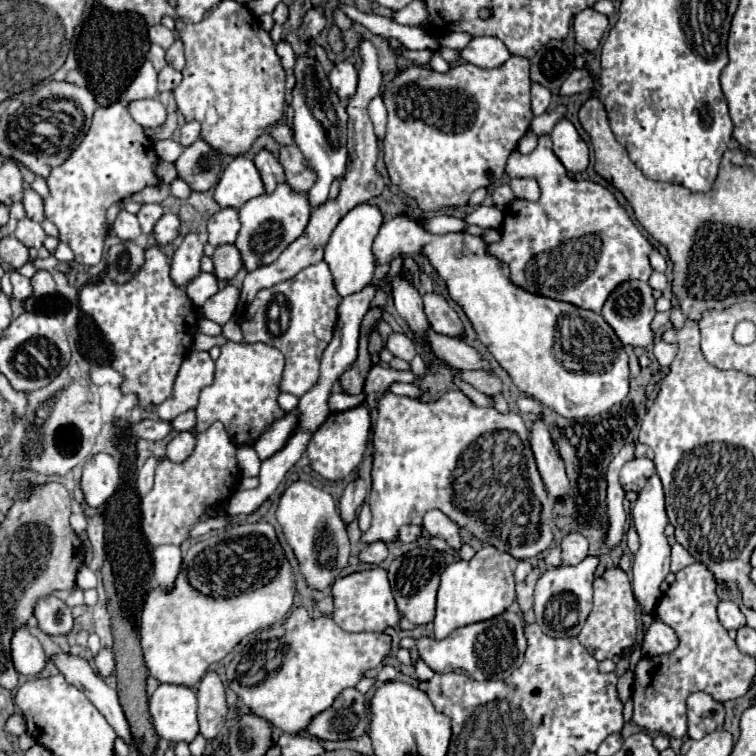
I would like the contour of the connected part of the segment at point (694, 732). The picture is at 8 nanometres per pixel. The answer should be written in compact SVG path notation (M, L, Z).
M694 692L686 700L688 708L688 736L698 740L708 732L722 728L724 724L724 706L716 702L706 692Z

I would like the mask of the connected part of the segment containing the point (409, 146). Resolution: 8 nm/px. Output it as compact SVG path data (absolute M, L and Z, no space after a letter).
M510 56L510 60L506 60L502 66L494 68L494 70L478 68L478 66L468 64L468 62L452 66L450 72L446 72L446 74L440 74L440 72L434 72L434 70L428 70L428 68L422 68L422 66L408 66L406 70L402 70L386 86L386 90L382 94L382 100L384 100L386 110L388 110L388 130L386 130L386 138L384 138L384 164L386 164L386 170L388 170L388 176L392 180L392 184L396 184L406 196L414 198L418 208L424 210L424 212L438 212L438 210L448 208L448 206L466 206L470 194L476 188L496 184L504 174L504 166L506 166L506 160L508 160L510 152L516 150L518 140L526 134L526 130L530 128L530 122L534 118L532 110L530 110L530 84L532 82L530 82L528 70L530 70L530 60L522 58L522 56Z

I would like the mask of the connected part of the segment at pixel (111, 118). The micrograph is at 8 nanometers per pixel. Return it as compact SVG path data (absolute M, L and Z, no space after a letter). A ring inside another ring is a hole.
M120 102L108 108L96 108L92 126L82 144L46 178L50 188L50 196L44 200L46 218L54 222L60 232L60 242L72 248L78 264L94 266L102 260L102 248L108 234L106 210L114 202L120 202L146 186L156 186L156 160L158 156L150 138L144 134L144 128L132 120L130 112Z

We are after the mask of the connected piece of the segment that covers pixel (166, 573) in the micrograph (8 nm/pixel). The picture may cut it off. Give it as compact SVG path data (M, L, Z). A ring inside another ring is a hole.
M172 544L156 546L152 551L152 559L156 582L164 588L172 588L176 580L176 572L180 572L180 564L182 564L180 548Z

